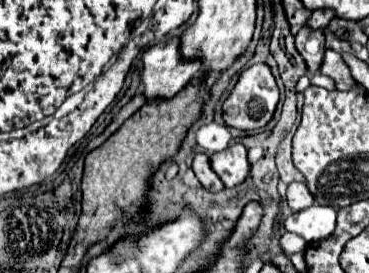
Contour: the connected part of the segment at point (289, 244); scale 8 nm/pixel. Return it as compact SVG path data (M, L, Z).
M283 233L283 235L279 237L279 247L281 247L283 255L291 257L291 255L295 255L295 253L303 253L303 251L305 251L305 247L307 247L307 241L305 241L305 239L301 239L299 235Z

